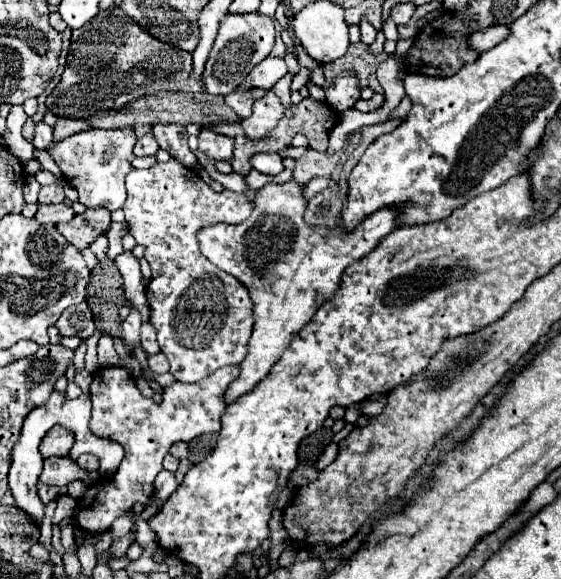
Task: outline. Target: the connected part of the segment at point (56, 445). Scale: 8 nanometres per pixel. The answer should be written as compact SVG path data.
M53 426L45 438L41 440L39 452L43 458L53 458L53 456L67 456L69 450L75 444L75 434L71 430L67 430L65 426Z

